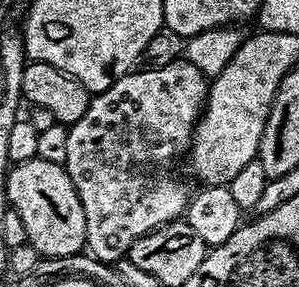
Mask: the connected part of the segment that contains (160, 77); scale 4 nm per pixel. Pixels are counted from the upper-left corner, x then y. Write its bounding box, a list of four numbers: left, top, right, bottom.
[64,59,208,263]

